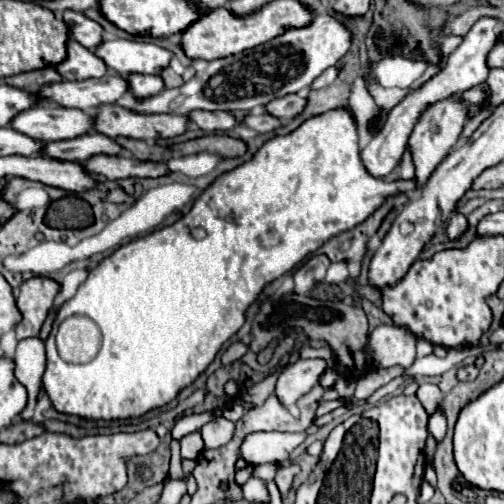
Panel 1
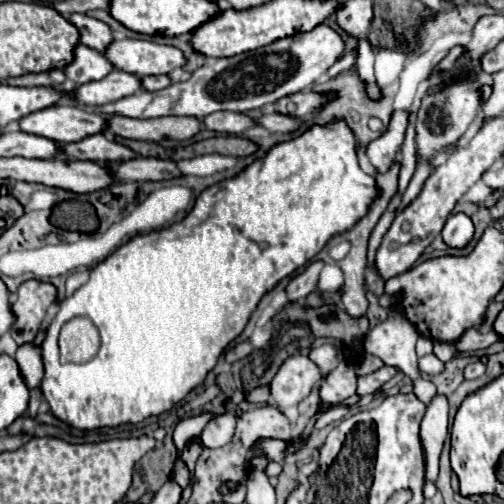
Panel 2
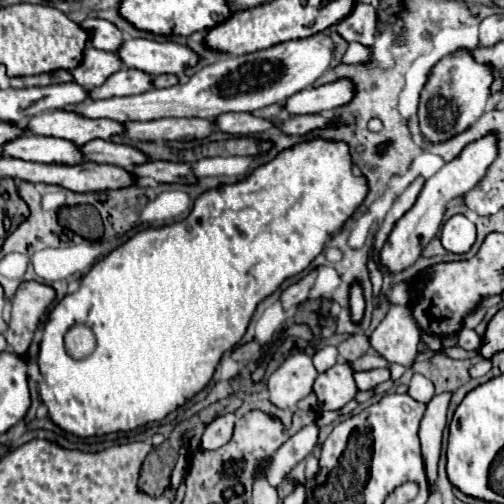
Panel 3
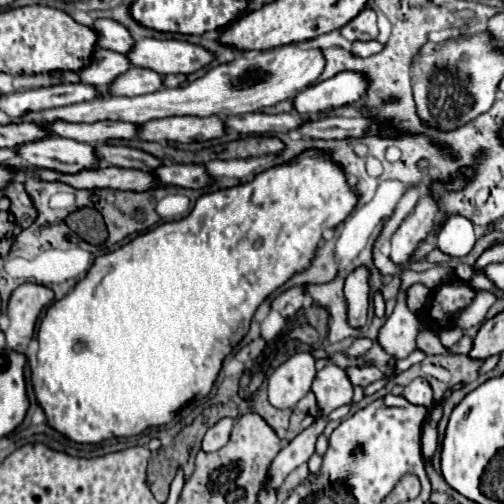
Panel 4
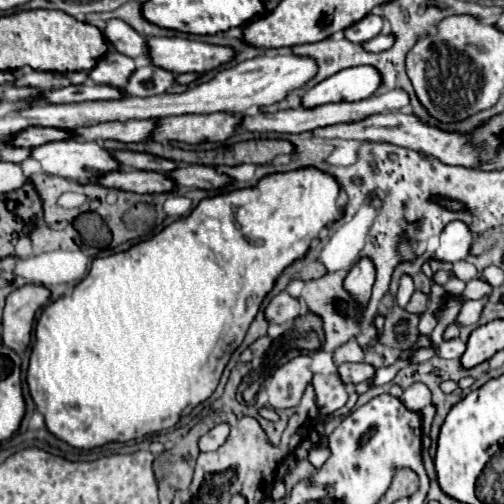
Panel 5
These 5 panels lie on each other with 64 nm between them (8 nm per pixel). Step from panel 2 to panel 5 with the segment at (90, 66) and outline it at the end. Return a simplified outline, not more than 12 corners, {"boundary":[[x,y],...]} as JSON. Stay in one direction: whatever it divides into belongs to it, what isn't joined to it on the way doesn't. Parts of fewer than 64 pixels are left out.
{"boundary":[[108,50],[88,78],[124,86],[136,70],[132,58]]}

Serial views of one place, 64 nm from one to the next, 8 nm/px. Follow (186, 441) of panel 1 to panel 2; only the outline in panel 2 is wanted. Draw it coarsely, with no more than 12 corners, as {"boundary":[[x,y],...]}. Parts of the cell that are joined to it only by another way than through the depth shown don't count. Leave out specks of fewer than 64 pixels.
{"boundary":[[195,436],[187,442],[181,457],[190,472],[184,501],[191,496],[194,468],[204,448]]}

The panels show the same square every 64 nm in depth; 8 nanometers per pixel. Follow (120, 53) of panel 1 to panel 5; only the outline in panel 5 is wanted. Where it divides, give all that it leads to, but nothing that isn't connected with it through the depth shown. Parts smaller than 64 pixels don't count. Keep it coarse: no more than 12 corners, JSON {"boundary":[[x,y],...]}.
{"boundary":[[148,38],[152,66],[174,74],[206,72],[232,48],[188,38]]}

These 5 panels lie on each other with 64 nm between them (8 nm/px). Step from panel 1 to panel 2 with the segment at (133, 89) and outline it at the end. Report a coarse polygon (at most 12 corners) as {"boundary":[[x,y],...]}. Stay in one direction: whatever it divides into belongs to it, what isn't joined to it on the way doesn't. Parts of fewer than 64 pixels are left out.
{"boundary":[[142,76],[144,90],[156,92],[170,86],[168,76]]}

